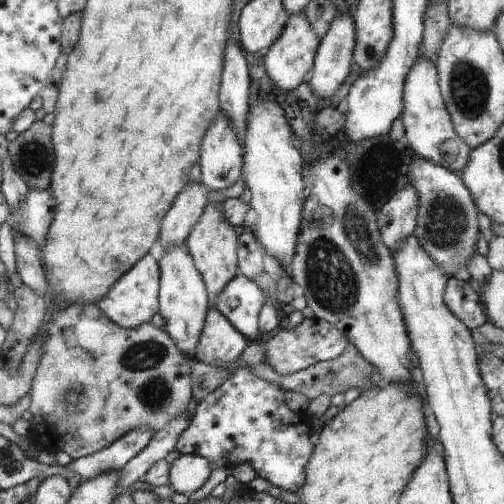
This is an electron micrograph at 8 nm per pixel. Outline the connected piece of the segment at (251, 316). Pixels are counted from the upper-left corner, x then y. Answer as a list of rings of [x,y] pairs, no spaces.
[[[238,273],[219,297],[217,310],[246,339],[256,341],[259,336],[258,315],[264,298],[263,290]]]

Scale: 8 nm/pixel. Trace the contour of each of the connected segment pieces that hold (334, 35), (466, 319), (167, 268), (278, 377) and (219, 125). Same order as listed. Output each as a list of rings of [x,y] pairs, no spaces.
[[[338,13],[332,20],[328,33],[319,42],[312,71],[306,79],[312,93],[318,98],[332,98],[350,74],[355,48],[355,27],[351,16],[352,14],[340,15]]]
[[[450,277],[445,285],[444,305],[446,309],[470,331],[487,322],[480,300],[467,282]]]
[[[173,247],[159,260],[162,268],[161,279],[161,315],[166,319],[164,329],[177,344],[178,349],[190,359],[196,359],[195,349],[201,341],[205,322],[209,316],[208,288],[196,271],[193,259],[184,247]]]
[[[350,342],[346,346],[345,352],[338,358],[318,362],[308,369],[300,370],[290,375],[279,374],[270,364],[265,362],[253,367],[251,370],[253,374],[256,374],[262,380],[276,382],[284,392],[288,390],[299,392],[307,396],[311,401],[323,395],[331,398],[336,394],[345,394],[352,388],[360,388],[364,392],[376,386],[370,382],[373,375],[372,372],[374,372],[372,366],[358,353],[358,350]]]
[[[221,112],[201,142],[199,164],[202,183],[210,191],[230,189],[242,178],[244,148]]]

